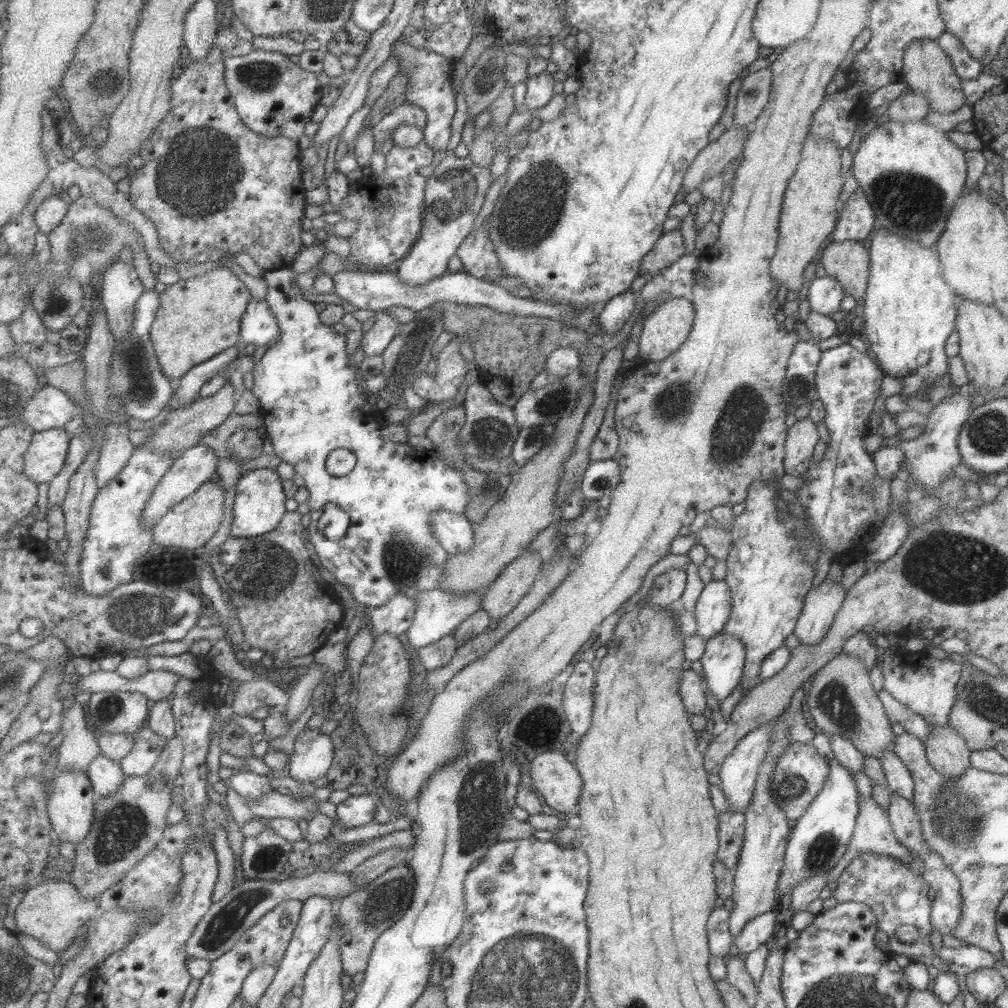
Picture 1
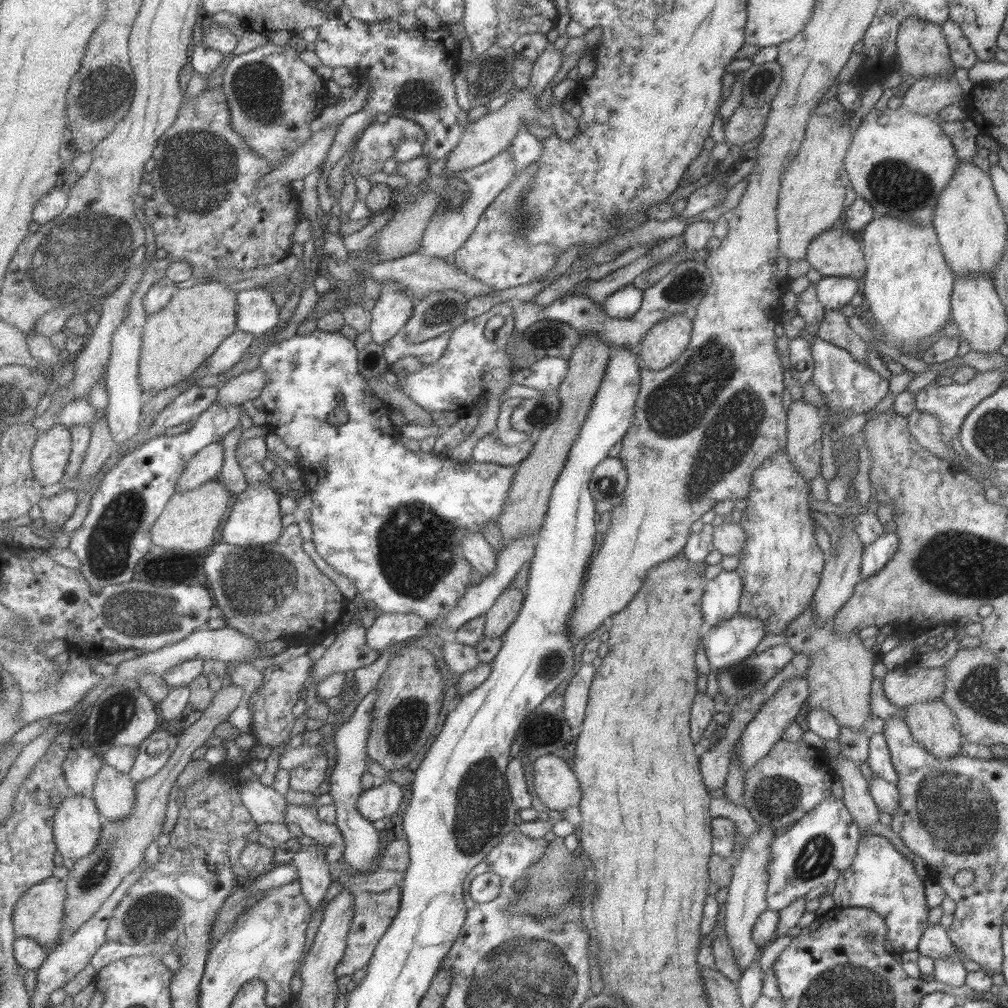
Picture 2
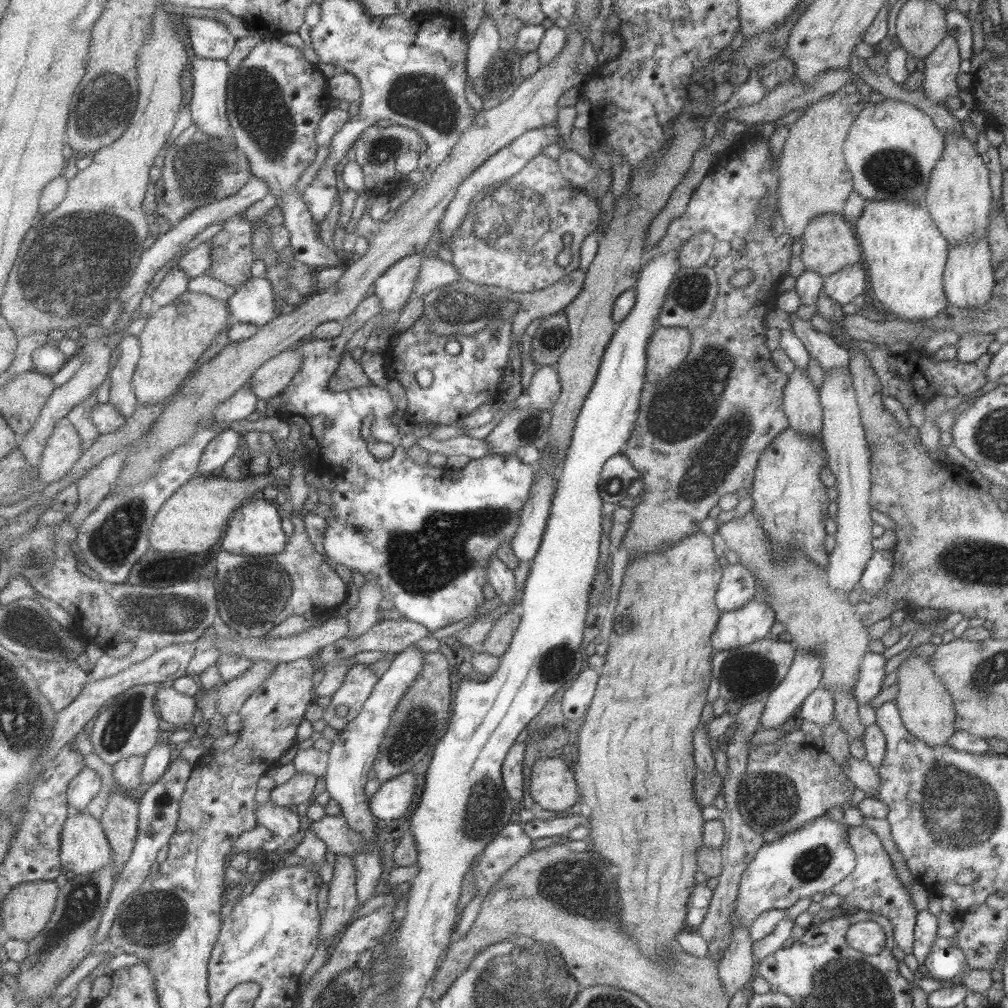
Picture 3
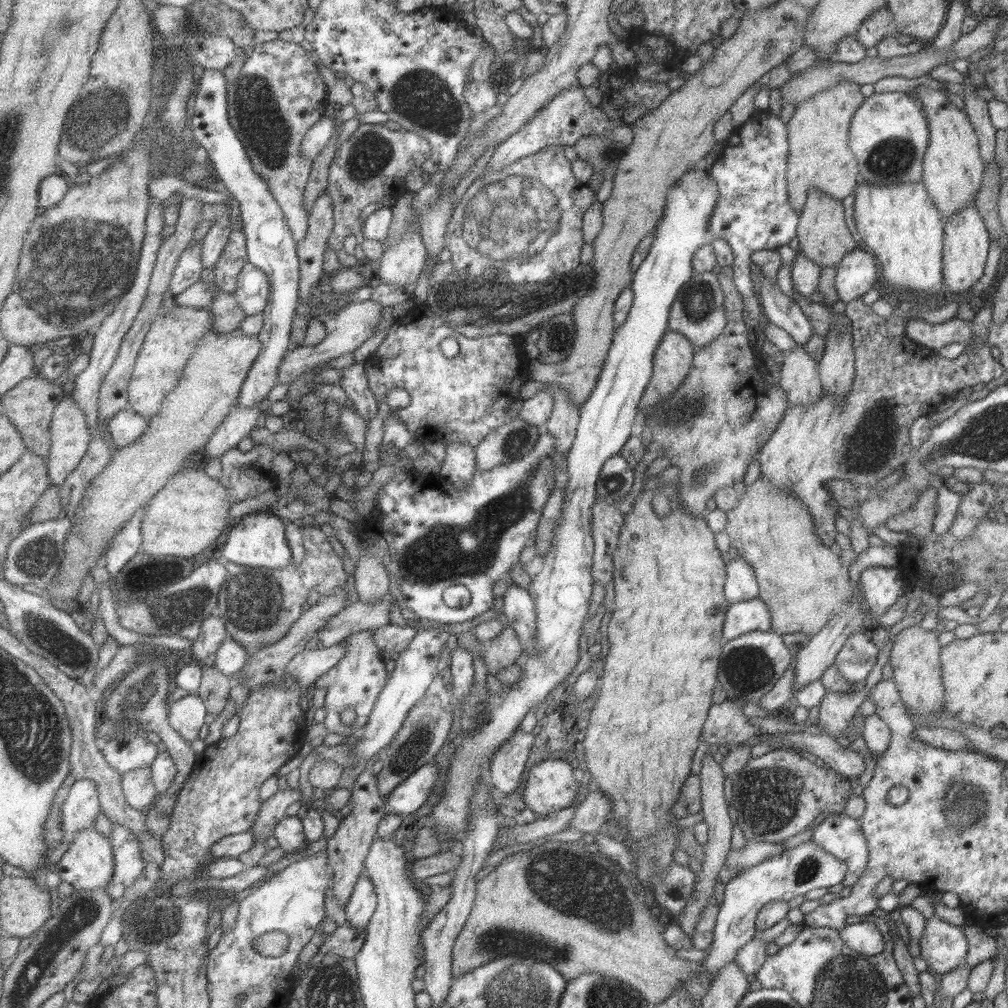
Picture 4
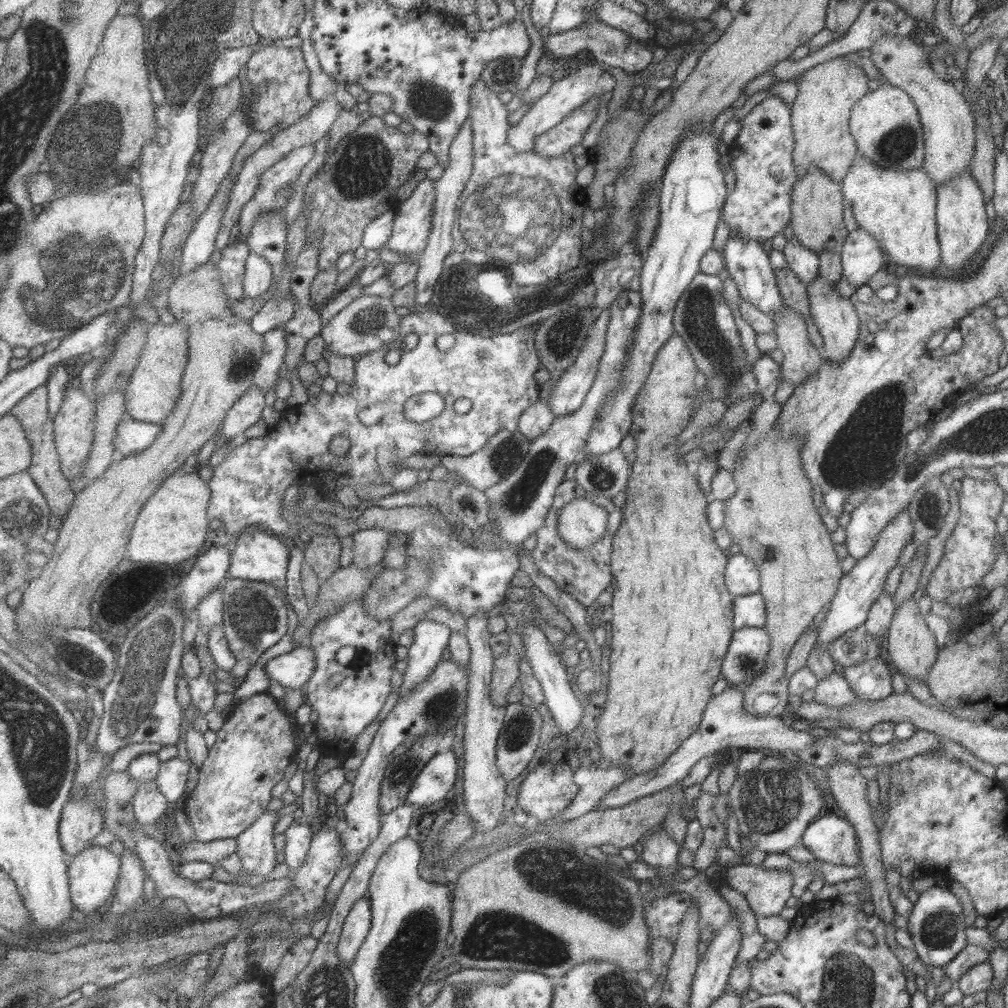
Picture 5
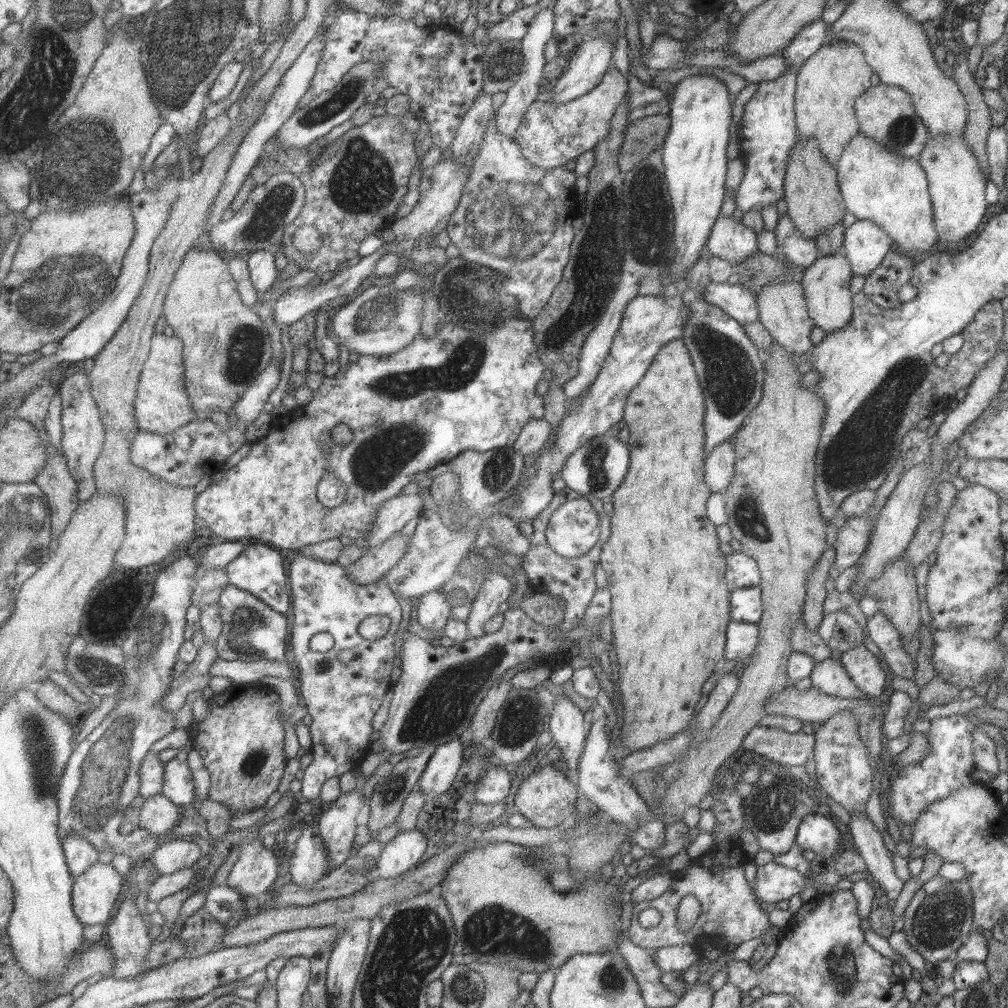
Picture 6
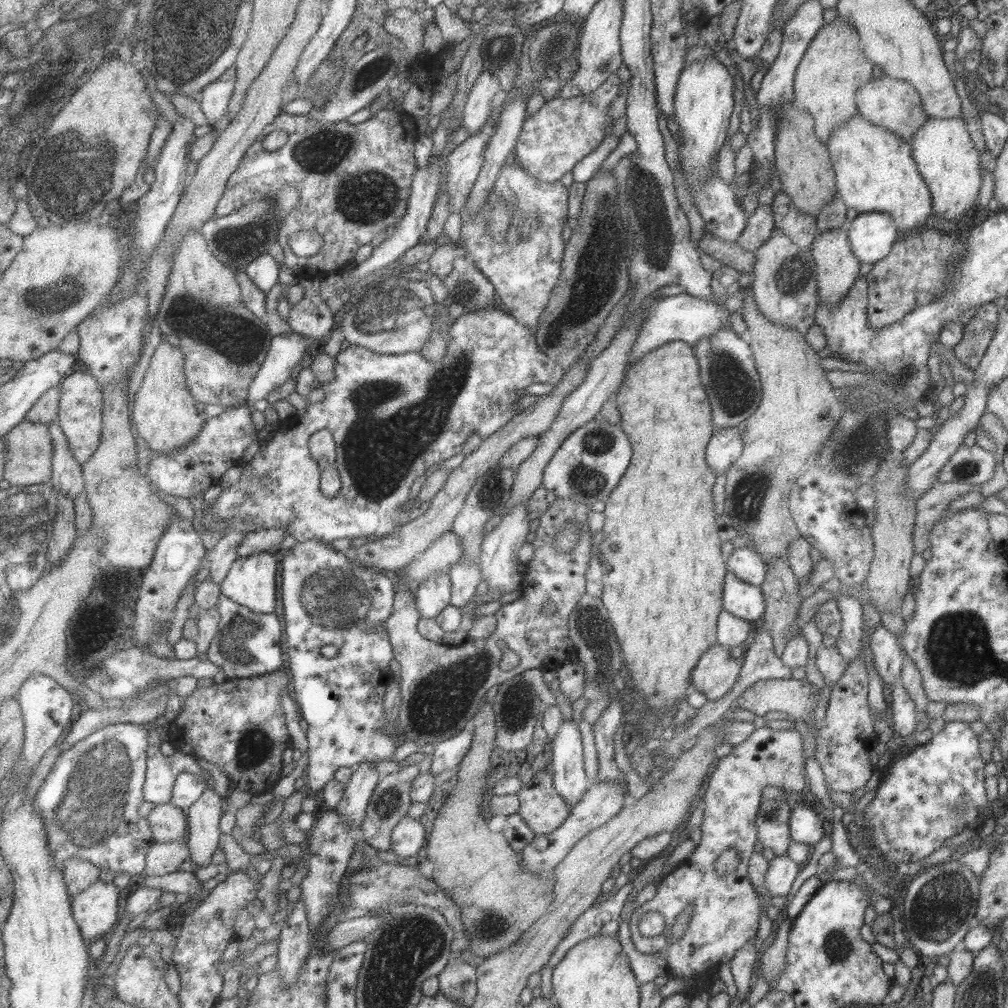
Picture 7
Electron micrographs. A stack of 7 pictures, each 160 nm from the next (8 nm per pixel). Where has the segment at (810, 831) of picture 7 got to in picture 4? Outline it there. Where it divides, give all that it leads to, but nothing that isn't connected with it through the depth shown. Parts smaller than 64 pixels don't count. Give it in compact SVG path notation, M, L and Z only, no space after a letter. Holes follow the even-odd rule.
M843 812L826 815L817 821L810 840L813 844L821 846L825 853L847 865L842 882L845 888L850 888L863 876L869 851L858 819L851 818Z

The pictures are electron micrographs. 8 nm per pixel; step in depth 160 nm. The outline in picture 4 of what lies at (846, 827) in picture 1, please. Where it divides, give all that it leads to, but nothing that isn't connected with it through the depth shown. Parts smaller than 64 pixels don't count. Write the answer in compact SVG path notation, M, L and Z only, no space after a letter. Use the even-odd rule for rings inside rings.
M811 840L743 870L725 886L724 897L713 928L712 941L706 950L707 955L702 960L704 972L715 978L720 968L734 960L737 951L752 939L757 912L763 908L763 904L773 902L772 900L787 903L791 898L803 896L810 890L827 889L842 883L846 872L847 865L843 861L825 853L821 846L813 844Z

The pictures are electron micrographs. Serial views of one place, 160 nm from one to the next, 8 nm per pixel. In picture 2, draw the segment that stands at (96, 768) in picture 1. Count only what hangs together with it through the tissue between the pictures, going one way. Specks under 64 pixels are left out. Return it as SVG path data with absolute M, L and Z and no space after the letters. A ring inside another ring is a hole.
M105 764L92 790L100 813L108 820L123 820L134 813L138 799L138 783L130 773L119 772Z

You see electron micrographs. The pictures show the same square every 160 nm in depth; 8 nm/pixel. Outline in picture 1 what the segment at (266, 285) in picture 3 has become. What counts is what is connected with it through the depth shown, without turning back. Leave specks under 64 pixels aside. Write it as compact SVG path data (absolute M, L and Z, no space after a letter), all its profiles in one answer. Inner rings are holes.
M252 298L242 316L242 344L253 344L260 351L273 346L282 330L272 306L266 301Z

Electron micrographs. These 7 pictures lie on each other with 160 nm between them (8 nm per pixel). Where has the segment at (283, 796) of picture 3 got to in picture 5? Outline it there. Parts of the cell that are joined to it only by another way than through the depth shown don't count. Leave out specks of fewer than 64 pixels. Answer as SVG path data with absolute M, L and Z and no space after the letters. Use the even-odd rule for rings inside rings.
M277 811L261 815L253 826L250 826L238 837L239 857L243 861L243 871L250 876L261 876L268 880L269 874L275 870L280 862L275 848L275 824L279 822Z

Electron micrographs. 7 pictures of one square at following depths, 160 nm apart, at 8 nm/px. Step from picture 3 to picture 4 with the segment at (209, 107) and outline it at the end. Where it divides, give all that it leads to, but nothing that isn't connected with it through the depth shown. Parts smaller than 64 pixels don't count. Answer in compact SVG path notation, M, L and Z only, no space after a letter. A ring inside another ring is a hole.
M223 70L203 71L194 100L190 129L197 143L210 153L218 178L240 204L243 222L241 230L248 238L250 261L262 268L270 278L265 326L258 335L262 341L262 350L250 369L237 404L239 408L255 408L266 400L271 390L277 386L281 363L291 351L291 330L293 316L300 305L299 285L302 274L298 244L282 204L275 198L270 184L255 170L245 143L232 125L228 109L228 86Z

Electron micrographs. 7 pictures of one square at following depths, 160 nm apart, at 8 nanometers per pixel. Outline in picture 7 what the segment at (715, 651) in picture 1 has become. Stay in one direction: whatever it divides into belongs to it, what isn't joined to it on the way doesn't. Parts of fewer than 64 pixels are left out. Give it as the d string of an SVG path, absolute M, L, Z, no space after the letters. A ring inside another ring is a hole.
M727 570L722 586L722 609L757 624L764 613L764 598L759 587L739 580Z

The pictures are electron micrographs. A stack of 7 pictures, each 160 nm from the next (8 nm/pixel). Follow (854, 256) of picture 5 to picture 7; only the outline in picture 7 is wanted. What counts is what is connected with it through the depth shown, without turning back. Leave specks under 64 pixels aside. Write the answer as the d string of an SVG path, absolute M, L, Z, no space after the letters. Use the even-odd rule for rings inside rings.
M860 212L849 223L848 241L860 263L874 263L888 254L900 233L884 212Z

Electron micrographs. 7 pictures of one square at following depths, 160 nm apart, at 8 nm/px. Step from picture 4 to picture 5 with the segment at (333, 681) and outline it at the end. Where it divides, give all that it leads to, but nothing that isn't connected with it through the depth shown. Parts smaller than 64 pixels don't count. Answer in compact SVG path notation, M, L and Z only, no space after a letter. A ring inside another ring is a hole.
M361 597L356 601L349 601L338 611L323 617L310 632L308 638L308 644L313 647L315 655L317 655L317 663L313 676L309 679L305 688L303 688L303 692L307 692L307 703L320 716L315 723L315 732L319 736L320 745L322 746L321 753L345 760L345 758L353 754L353 748L357 744L357 738L377 718L377 714L383 710L383 706L387 702L387 696L393 690L391 676L393 676L393 672L397 668L395 666L397 664L397 652L395 652L397 645L393 642L393 620L381 620L377 617L372 617L368 613L365 597ZM343 646L355 646L361 652L358 663L354 664L353 667L341 666L337 662L337 650L343 648ZM333 674L345 674L345 679L336 685L331 684L331 676Z

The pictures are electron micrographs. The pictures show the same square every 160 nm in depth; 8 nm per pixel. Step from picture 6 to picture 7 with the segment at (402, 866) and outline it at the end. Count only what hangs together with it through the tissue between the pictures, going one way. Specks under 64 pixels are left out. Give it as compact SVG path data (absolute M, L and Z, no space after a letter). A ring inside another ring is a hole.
M407 815L397 827L394 828L393 846L391 846L392 853L397 856L399 862L413 857L413 854L417 854L421 850L421 846L425 846L427 843L427 832L425 832L425 826L419 822L419 819L415 820L410 815Z

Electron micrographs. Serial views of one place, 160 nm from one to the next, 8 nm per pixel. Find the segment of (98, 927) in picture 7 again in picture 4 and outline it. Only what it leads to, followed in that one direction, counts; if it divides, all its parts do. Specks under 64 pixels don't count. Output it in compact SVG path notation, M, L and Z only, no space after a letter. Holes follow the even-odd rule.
M88 828L82 830L70 843L56 866L62 881L70 883L76 891L95 891L108 887L115 873L114 845L110 837L101 835L94 828Z

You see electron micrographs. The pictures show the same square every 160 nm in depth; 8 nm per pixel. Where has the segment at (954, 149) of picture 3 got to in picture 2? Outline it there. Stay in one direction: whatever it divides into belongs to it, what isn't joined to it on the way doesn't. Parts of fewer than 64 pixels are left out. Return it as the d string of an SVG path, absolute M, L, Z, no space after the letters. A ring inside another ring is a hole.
M960 160L955 166L955 174L941 189L936 200L930 224L936 232L936 239L942 255L955 276L984 274L992 280L992 272L1000 259L1006 242L1006 226L990 177L971 161Z

